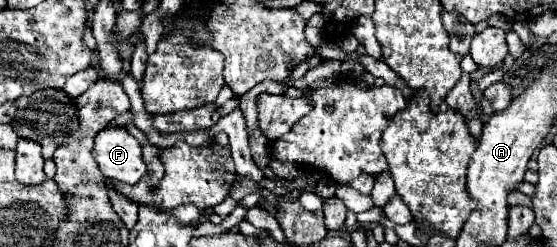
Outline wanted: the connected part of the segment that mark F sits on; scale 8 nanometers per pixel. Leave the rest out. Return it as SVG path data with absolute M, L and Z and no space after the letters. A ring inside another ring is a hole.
M106 127L94 137L94 159L106 179L136 185L146 175L140 143L124 127Z

